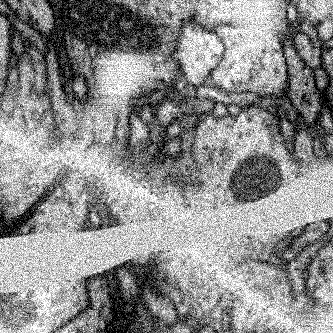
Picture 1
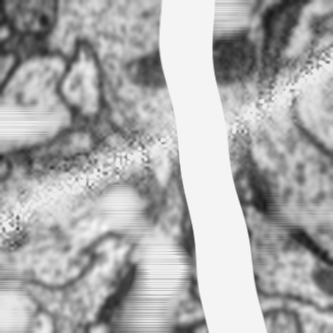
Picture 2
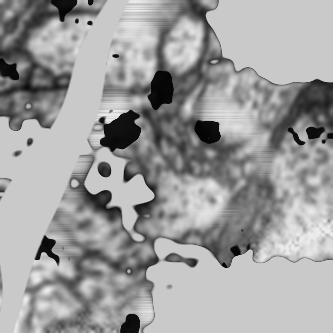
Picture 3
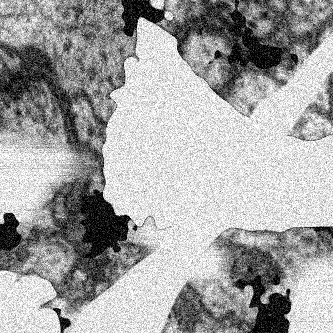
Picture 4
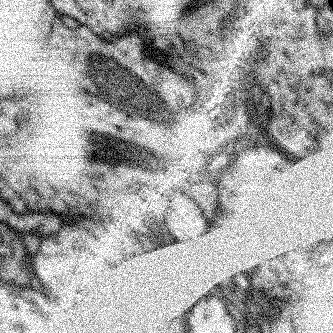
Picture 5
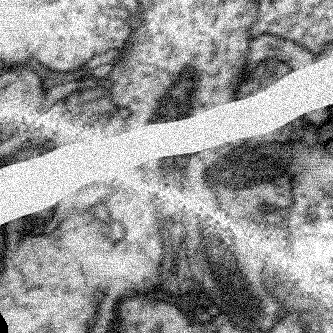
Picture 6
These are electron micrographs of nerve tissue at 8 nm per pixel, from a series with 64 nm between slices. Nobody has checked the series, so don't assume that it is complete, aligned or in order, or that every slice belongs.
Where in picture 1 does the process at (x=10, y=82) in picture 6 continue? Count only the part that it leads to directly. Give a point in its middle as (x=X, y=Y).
(x=200, y=51)

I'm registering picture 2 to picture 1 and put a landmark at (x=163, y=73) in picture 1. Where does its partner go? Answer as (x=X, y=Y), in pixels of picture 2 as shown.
(x=122, y=115)

